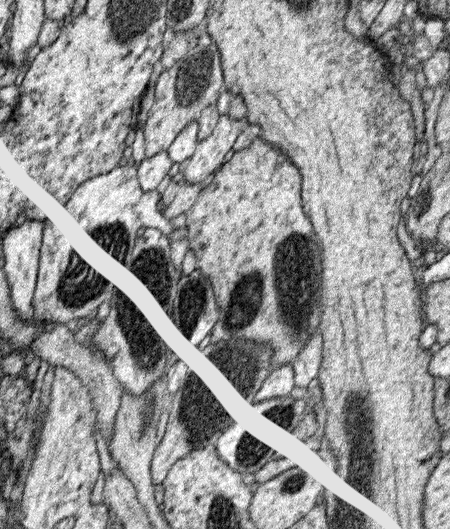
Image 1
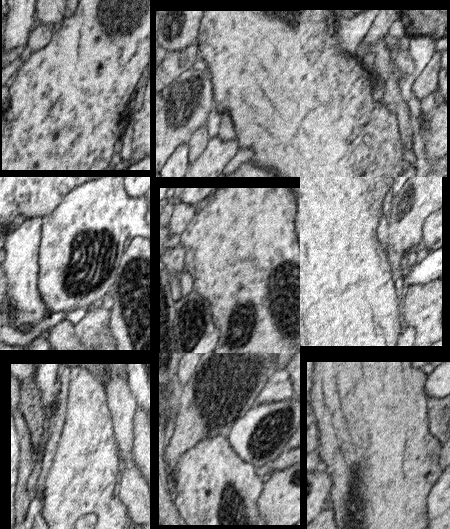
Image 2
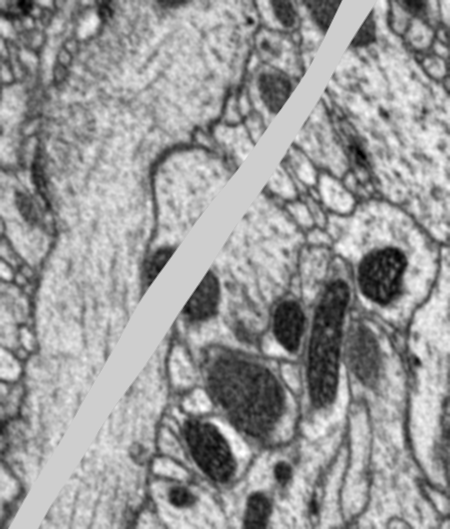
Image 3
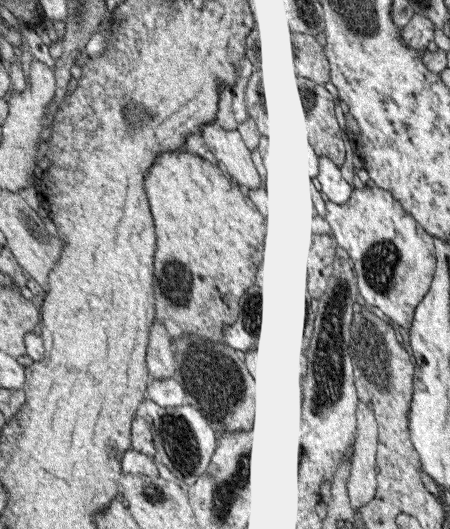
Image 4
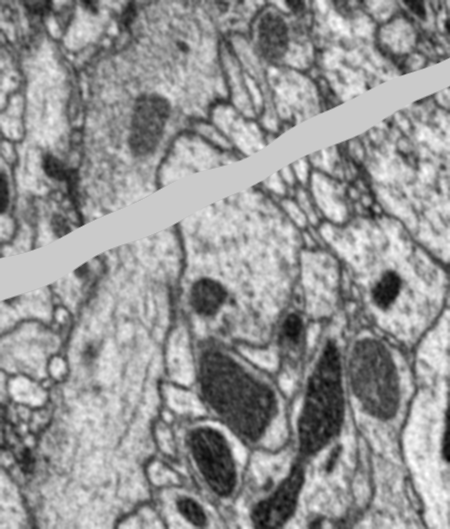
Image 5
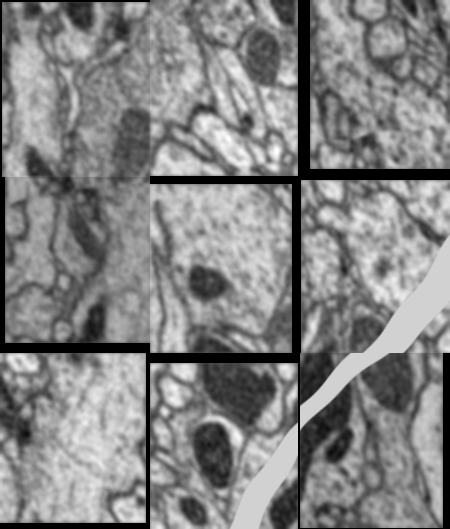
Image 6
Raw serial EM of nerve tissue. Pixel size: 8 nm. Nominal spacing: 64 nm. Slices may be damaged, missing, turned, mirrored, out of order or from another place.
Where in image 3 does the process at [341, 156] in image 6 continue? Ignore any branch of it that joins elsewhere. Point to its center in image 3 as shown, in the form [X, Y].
[338, 200]

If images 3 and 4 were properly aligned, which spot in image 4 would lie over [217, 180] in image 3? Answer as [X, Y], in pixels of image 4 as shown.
[209, 187]

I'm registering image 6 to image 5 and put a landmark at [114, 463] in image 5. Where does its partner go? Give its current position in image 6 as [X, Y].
[108, 440]

